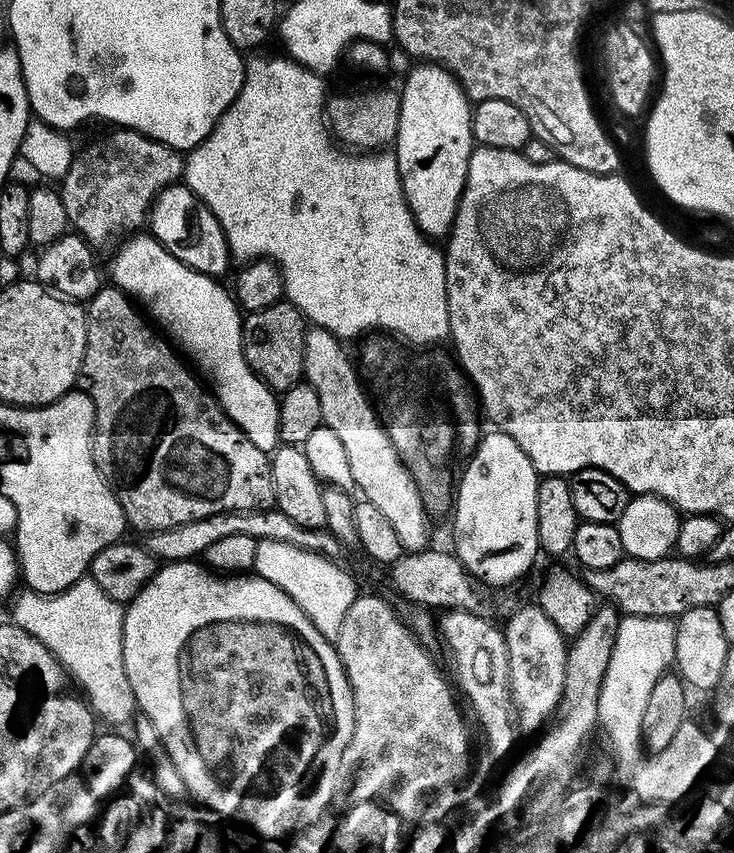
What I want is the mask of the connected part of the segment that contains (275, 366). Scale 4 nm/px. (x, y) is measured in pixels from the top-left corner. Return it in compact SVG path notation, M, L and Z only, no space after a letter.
M273 306L243 317L241 346L253 373L276 394L283 394L298 383L304 374L304 334L306 317L293 306Z

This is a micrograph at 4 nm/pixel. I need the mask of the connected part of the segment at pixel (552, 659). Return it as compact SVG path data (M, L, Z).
M539 606L518 609L509 618L508 625L503 625L502 631L508 655L508 695L512 697L514 719L521 733L539 733L553 719L559 700L562 698L569 645L566 643L566 638L554 626L554 622L546 618L546 614Z

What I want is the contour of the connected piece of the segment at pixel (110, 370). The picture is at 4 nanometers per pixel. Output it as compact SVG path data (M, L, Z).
M102 286L93 294L92 299L87 301L86 313L86 354L82 358L78 384L81 389L87 391L88 396L94 402L94 414L96 415L96 427L92 434L94 462L101 474L104 475L104 479L108 481L108 485L115 492L124 511L125 521L131 527L133 524L140 531L140 534L147 534L158 530L170 530L174 526L182 526L186 522L198 522L198 518L210 518L214 514L222 514L223 512L254 512L271 509L275 505L276 499L274 498L272 461L269 453L254 446L242 429L220 408L220 404L213 393L203 384L204 389L188 373L187 366L172 353L171 346L173 347L173 345L144 316L145 321L140 317L140 314L142 315L141 309L133 303L129 294L115 286L109 286L109 288Z

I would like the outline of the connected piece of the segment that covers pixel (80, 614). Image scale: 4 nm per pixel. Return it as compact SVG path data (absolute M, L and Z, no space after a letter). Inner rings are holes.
M91 578L79 580L77 584L70 585L65 592L58 592L54 596L41 596L40 593L31 590L22 592L15 597L16 605L12 608L11 619L14 623L22 626L22 630L30 630L30 634L34 634L38 642L45 644L64 663L71 677L75 681L77 679L84 687L88 694L87 701L101 717L104 715L106 719L113 720L116 724L131 725L138 709L134 690L130 686L130 678L126 678L124 665L125 605L110 598L110 594L106 594L106 590L102 590L102 586L98 586L98 582L94 582Z

